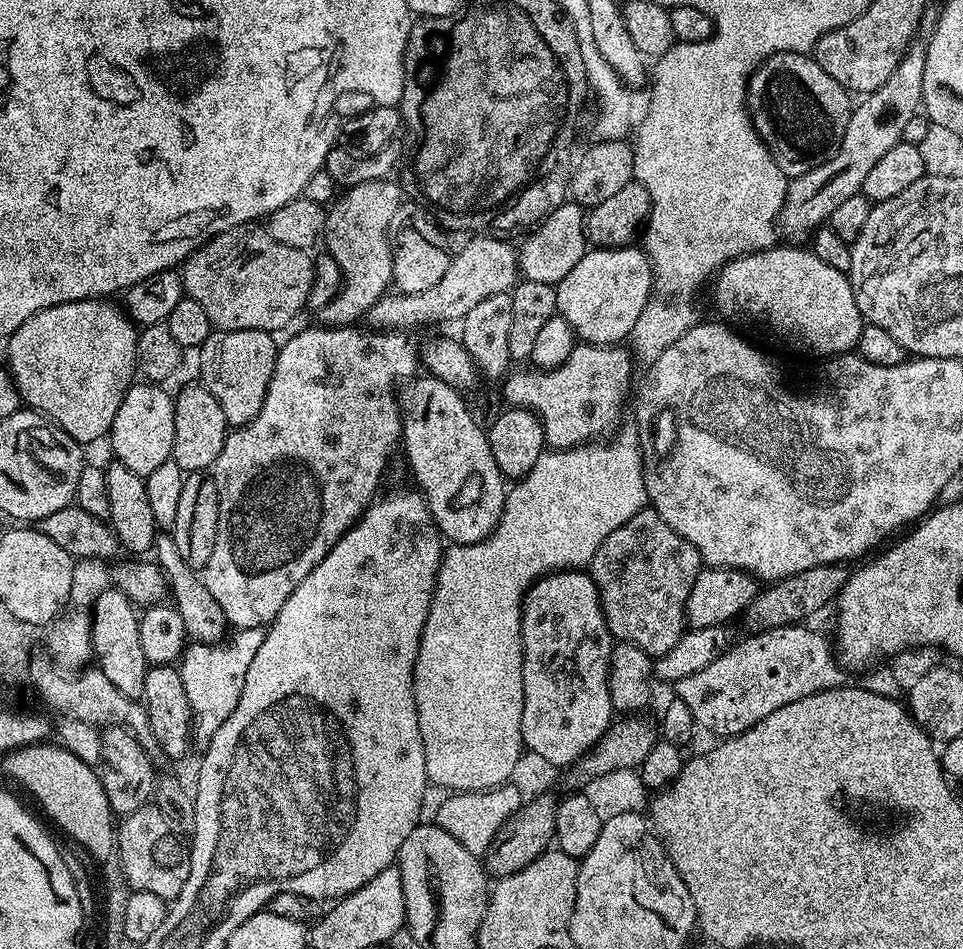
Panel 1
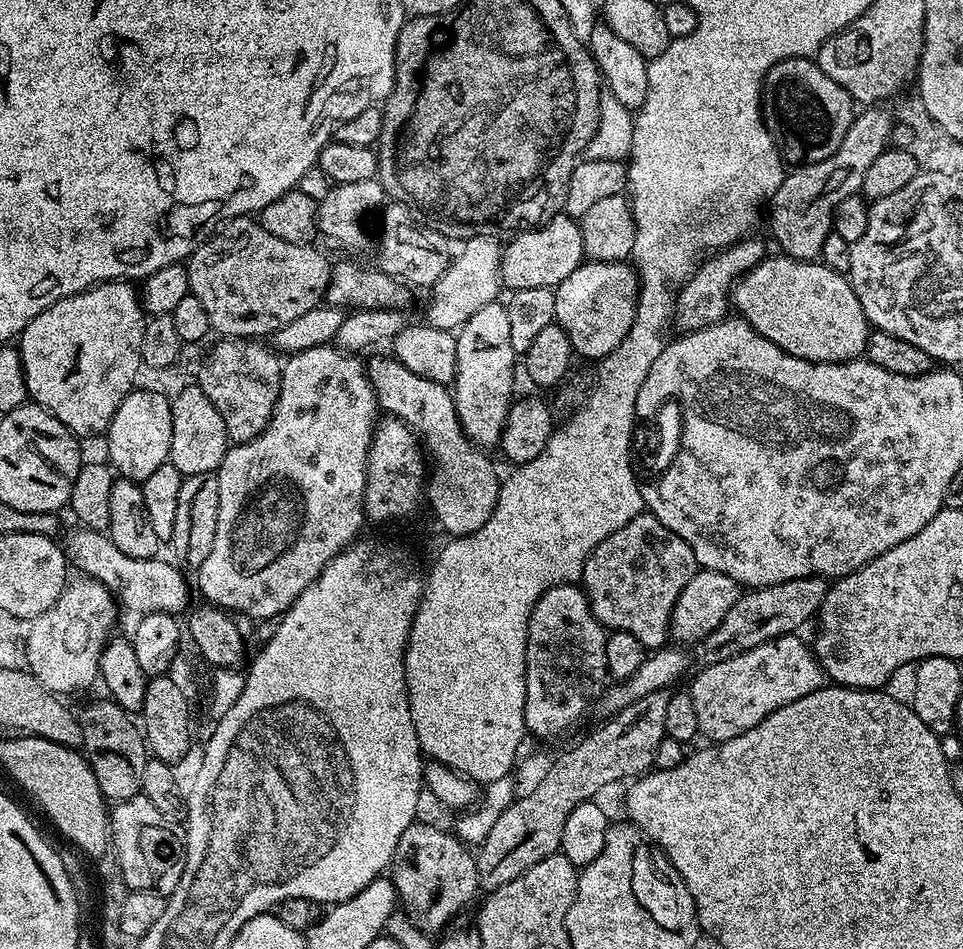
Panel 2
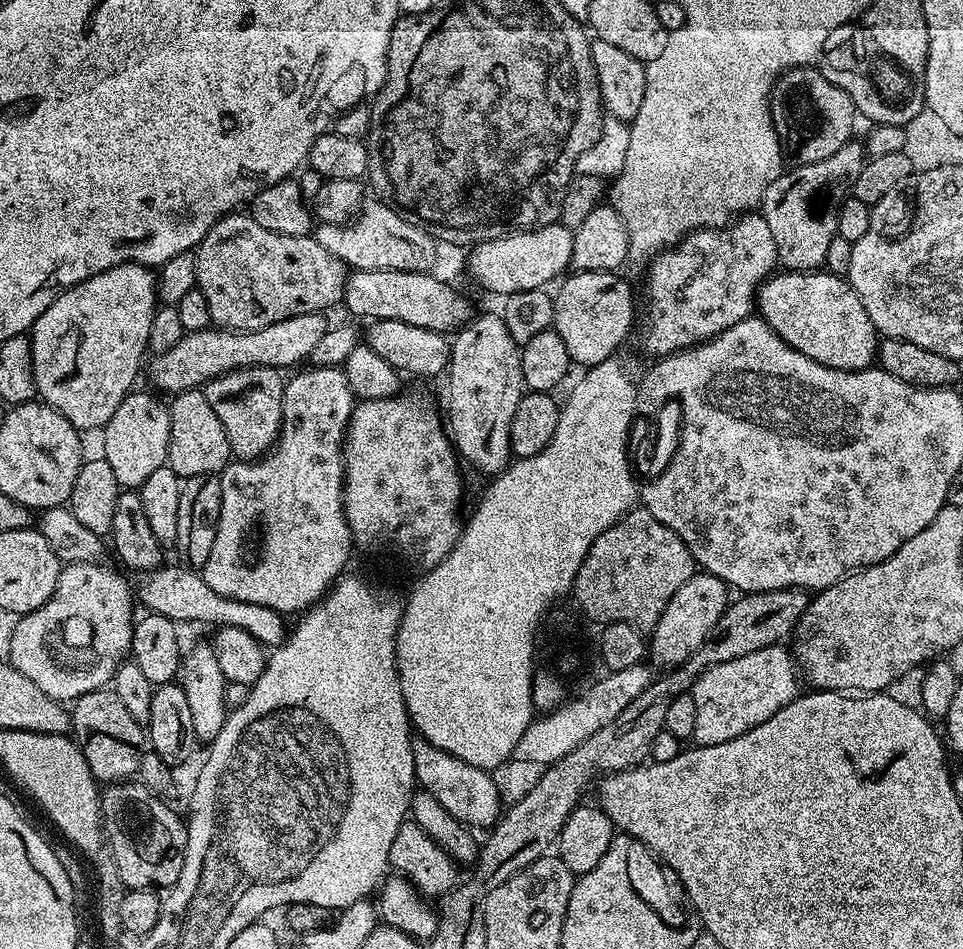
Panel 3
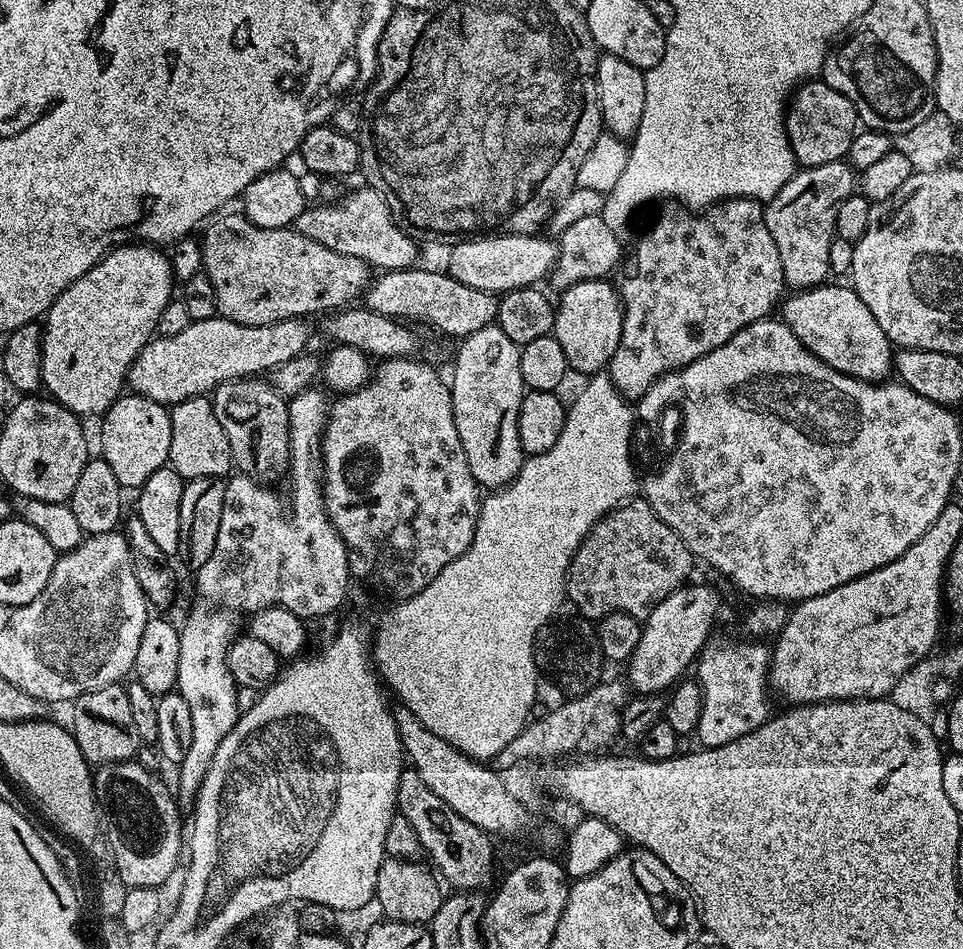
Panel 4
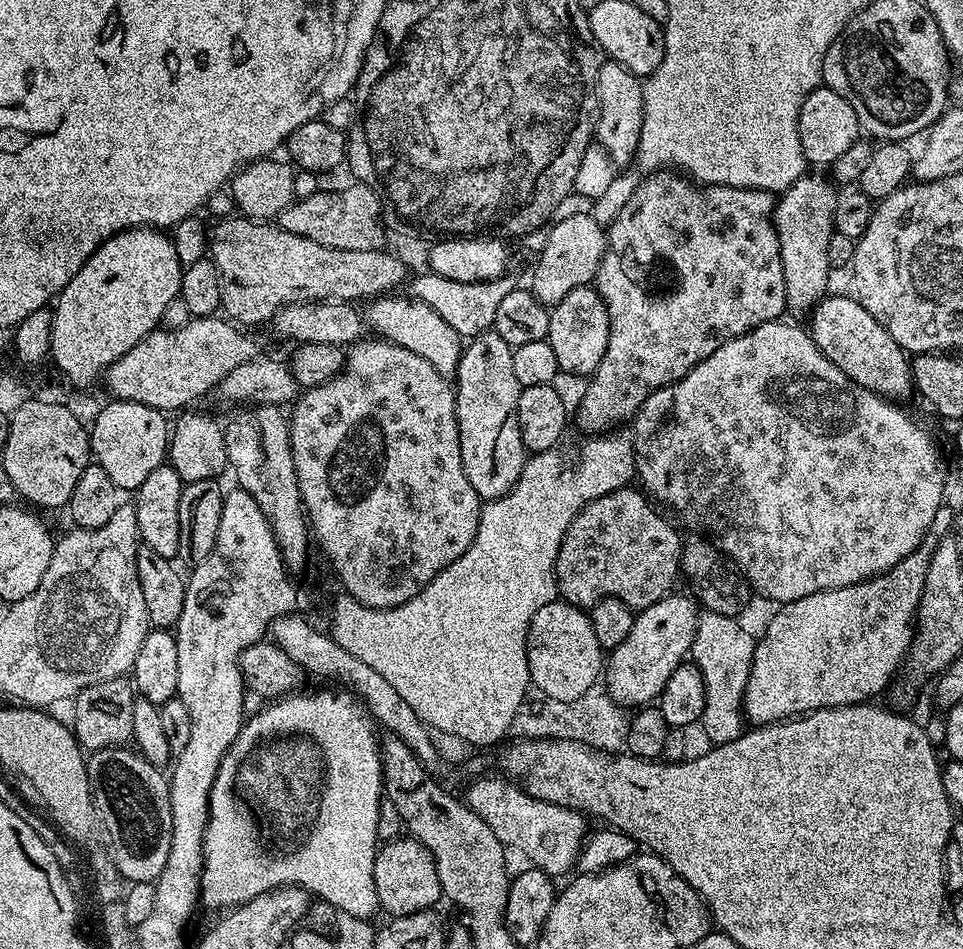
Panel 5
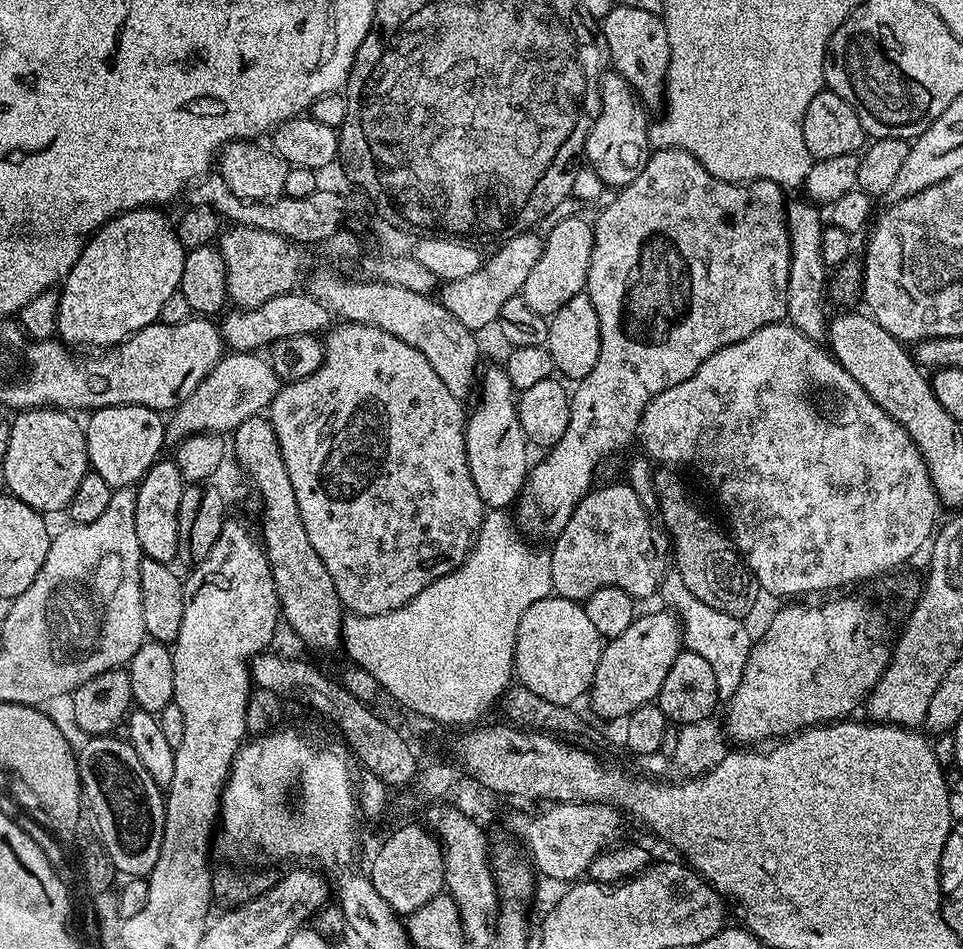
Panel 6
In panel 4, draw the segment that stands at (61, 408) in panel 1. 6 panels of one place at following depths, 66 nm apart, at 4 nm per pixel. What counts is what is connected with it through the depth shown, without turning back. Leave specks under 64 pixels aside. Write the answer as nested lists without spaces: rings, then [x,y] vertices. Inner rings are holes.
[[[139,242],[113,248],[48,307],[42,320],[42,388],[51,399],[70,409],[75,416],[103,417],[109,406],[120,399],[126,388],[128,371],[141,350],[153,339],[158,314],[162,314],[174,298],[172,262],[165,253],[163,256],[160,252],[163,251],[159,247]]]

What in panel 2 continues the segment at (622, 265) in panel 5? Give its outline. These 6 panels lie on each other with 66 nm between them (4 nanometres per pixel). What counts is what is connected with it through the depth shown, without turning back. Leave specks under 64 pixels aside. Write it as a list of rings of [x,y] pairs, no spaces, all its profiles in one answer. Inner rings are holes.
[[[756,239],[739,240],[731,248],[709,255],[697,268],[694,275],[682,285],[676,298],[676,311],[674,313],[675,327],[680,327],[681,333],[697,332],[706,326],[717,324],[719,320],[725,319],[729,315],[730,293],[735,288],[737,280],[765,259],[764,244]]]

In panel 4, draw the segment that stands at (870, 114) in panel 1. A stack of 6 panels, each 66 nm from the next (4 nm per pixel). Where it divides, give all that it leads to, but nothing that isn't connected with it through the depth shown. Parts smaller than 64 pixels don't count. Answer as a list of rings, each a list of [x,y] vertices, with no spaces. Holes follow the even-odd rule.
[[[835,160],[822,166],[813,168],[801,167],[774,194],[772,200],[767,201],[764,209],[764,221],[770,230],[770,238],[774,246],[778,246],[778,258],[782,258],[782,270],[784,271],[784,282],[789,289],[803,290],[816,288],[825,283],[830,276],[830,242],[836,237],[836,219],[838,218],[838,206],[847,196],[853,195],[858,184],[858,176],[851,164],[844,160]]]

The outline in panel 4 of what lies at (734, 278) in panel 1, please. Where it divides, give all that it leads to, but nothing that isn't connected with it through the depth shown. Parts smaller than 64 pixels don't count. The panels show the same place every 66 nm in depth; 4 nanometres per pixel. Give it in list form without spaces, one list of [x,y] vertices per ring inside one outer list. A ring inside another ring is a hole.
[[[825,282],[816,288],[793,291],[792,297],[789,295],[783,301],[782,319],[790,326],[790,330],[798,338],[798,342],[802,342],[802,346],[806,346],[808,352],[813,352],[822,362],[826,362],[826,366],[859,380],[883,381],[887,377],[884,375],[887,372],[891,373],[894,368],[894,345],[886,338],[882,326],[878,326],[878,322],[874,322],[874,314],[870,314],[870,310],[866,310],[866,302],[862,302],[862,298],[858,298],[855,288],[851,286],[843,288],[840,284],[843,283]]]

